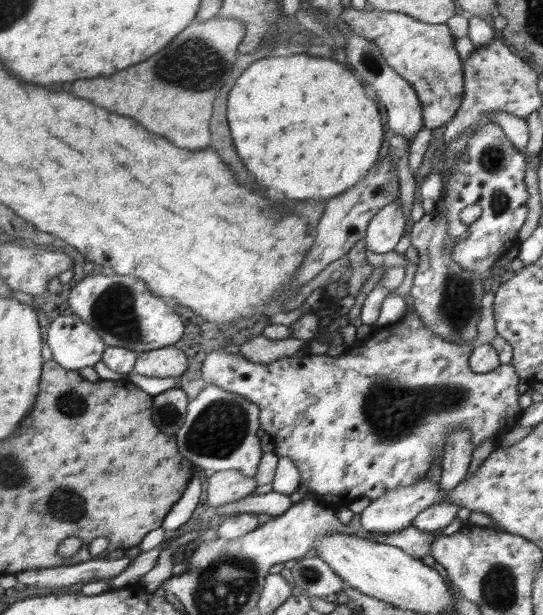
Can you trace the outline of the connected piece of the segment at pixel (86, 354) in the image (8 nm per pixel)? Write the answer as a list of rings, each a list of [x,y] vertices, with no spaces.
[[[75,313],[51,318],[45,342],[51,349],[52,358],[63,368],[71,370],[94,367],[108,347],[93,328]]]

